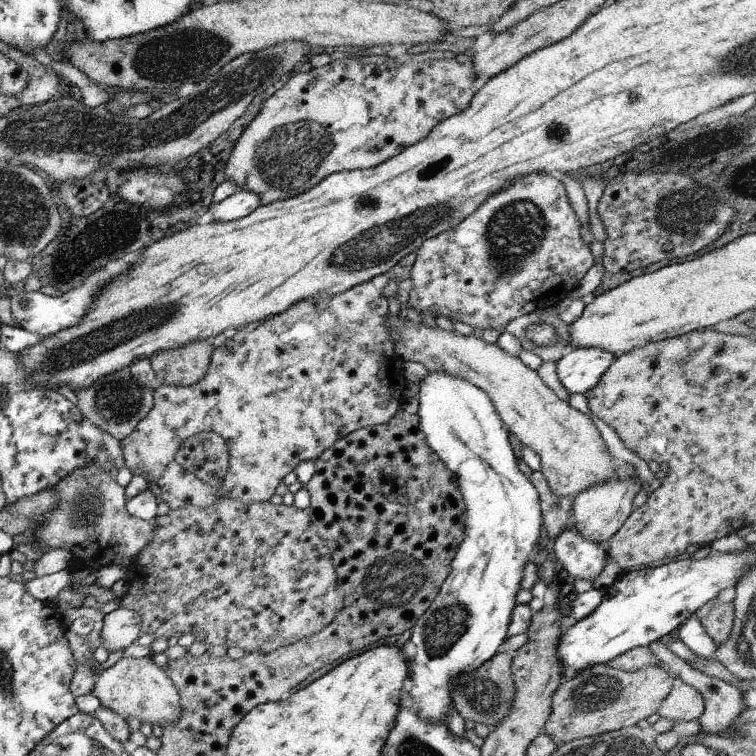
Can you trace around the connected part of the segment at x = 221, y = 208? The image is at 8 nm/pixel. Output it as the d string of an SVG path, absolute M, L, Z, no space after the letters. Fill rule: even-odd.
M239 190L222 201L211 203L205 210L211 214L213 222L231 222L253 212L259 205L257 194Z

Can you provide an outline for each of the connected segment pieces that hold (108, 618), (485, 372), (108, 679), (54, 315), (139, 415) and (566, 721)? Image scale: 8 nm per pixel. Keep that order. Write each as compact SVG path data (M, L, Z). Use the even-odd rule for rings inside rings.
M119 607L104 614L100 626L99 646L115 652L134 644L139 638L141 619L132 610Z
M402 312L396 316L387 315L387 330L398 358L402 357L403 361L419 362L431 372L457 376L485 392L509 434L513 434L523 446L527 446L539 456L540 472L554 496L573 498L591 486L607 484L616 476L615 470L619 462L609 455L591 418L571 407L568 402L557 398L541 381L537 372L526 367L519 358L507 354L496 344L487 344L481 338L475 338L474 335L461 336L456 331L431 328L423 323L413 324Z
M150 656L122 658L113 666L103 670L94 682L92 695L101 708L121 715L123 720L134 718L139 723L153 724L163 728L179 718L179 694L164 669L158 668Z
M129 253L128 255L119 258L117 260L109 260L109 264L105 264L103 268L91 272L79 286L71 288L69 292L61 294L59 297L51 297L41 292L25 292L16 291L12 287L8 287L11 318L15 322L17 328L21 328L31 334L37 334L37 336L51 336L63 328L69 328L69 326L75 326L89 310L89 306L93 304L93 298L97 296L99 288L105 286L107 282L119 278L123 272L129 270L129 266L132 266L133 262L137 260L137 253Z
M128 368L107 374L97 382L93 382L89 388L75 390L68 396L91 424L98 426L117 440L125 438L153 406L151 390L139 386L133 380Z
M595 664L571 680L562 680L551 696L549 718L545 720L542 732L557 745L562 745L637 724L656 712L677 678L671 676L665 667L660 664L631 672Z

